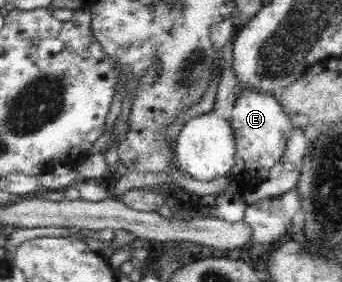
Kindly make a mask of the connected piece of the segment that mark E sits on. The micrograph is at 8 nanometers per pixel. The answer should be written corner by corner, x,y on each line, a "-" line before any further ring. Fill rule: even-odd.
257,90
238,92
228,119
234,131
236,156
242,158
248,168
243,179
238,181
241,193
246,193
264,181
270,169
282,158
293,126
277,97

